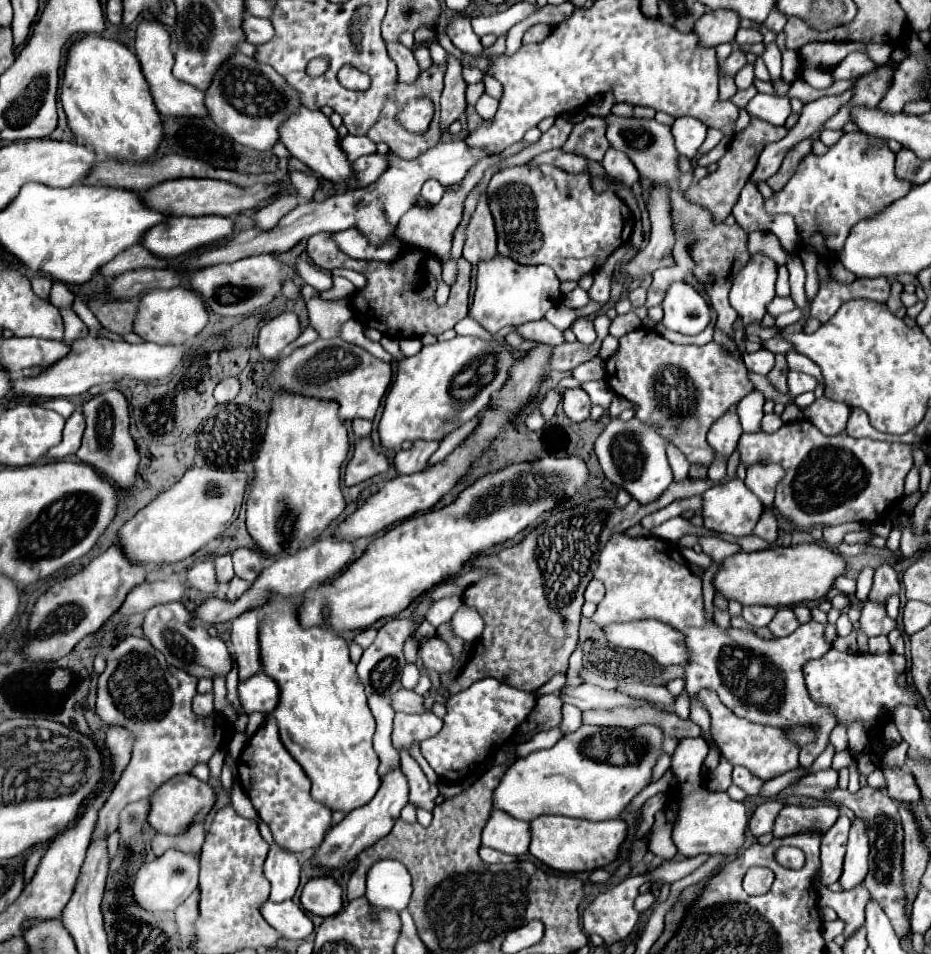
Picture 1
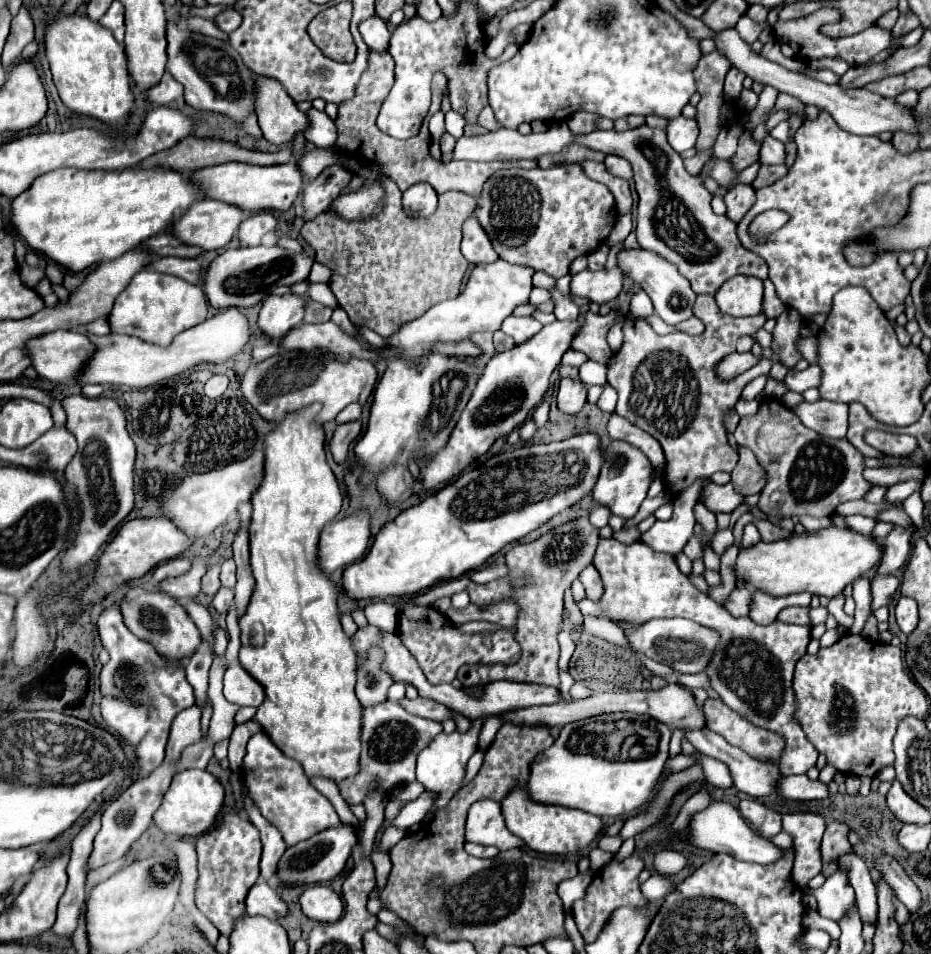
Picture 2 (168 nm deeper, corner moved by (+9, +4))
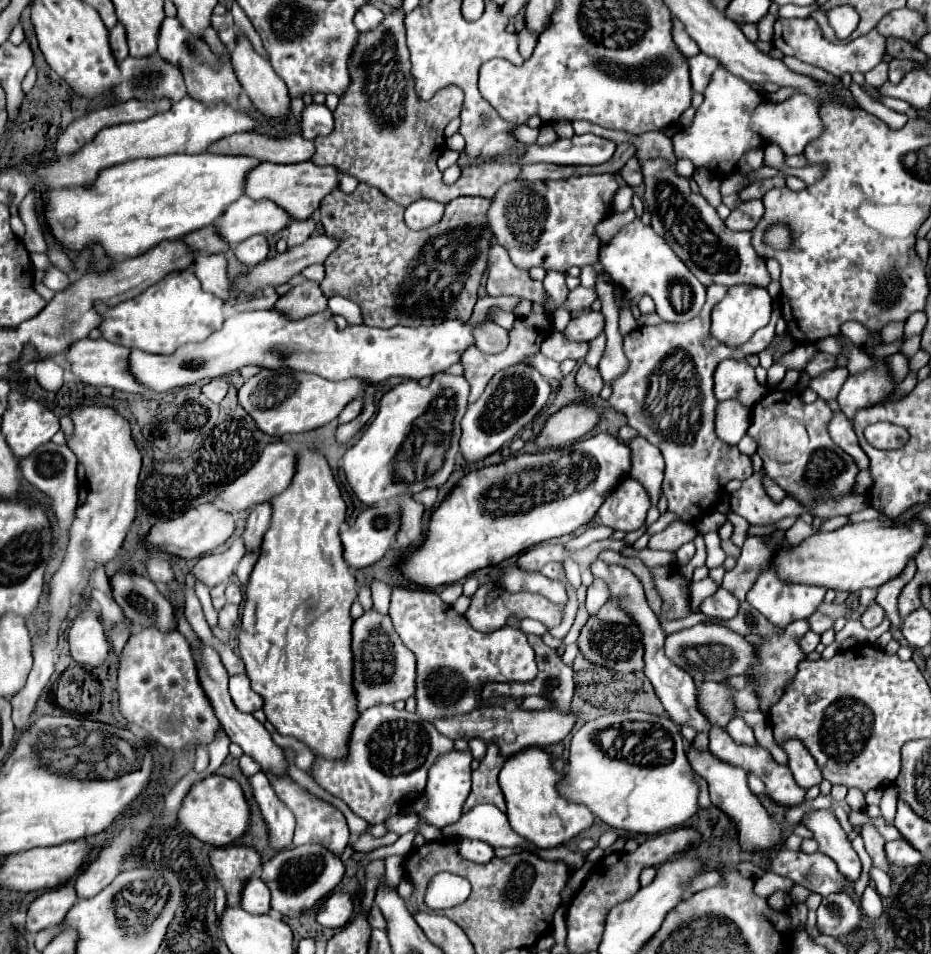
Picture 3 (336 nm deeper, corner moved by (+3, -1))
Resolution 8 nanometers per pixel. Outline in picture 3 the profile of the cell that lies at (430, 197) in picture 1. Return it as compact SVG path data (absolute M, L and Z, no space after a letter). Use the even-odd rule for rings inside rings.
M422 199L406 207L404 221L410 229L418 231L418 229L426 229L438 223L442 219L442 213L444 213L444 205L438 205L436 201L430 201L430 199Z

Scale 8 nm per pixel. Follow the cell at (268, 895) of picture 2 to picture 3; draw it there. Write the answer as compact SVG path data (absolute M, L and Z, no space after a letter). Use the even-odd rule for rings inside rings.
M250 877L244 883L240 895L240 907L248 913L258 913L258 915L270 911L270 891L266 883L262 883L262 879Z

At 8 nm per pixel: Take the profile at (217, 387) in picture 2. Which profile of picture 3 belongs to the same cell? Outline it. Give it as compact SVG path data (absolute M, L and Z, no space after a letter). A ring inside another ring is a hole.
M218 377L218 379L212 379L212 381L204 383L200 389L202 389L202 393L204 393L210 401L220 403L220 401L224 399L224 395L228 393L228 383L226 383L226 379Z

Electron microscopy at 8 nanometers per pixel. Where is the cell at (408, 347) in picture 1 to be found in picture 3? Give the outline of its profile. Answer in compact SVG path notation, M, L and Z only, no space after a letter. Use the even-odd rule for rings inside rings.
M334 295L328 299L328 309L334 313L334 315L342 315L346 317L350 323L362 323L362 315L360 315L360 309L356 303L340 297L340 295Z

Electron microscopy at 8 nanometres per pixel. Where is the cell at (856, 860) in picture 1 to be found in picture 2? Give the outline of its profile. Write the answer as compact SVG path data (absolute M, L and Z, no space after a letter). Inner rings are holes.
M836 868L812 894L818 900L818 912L830 920L840 920L840 916L854 906L854 890L848 884L848 872L844 868Z

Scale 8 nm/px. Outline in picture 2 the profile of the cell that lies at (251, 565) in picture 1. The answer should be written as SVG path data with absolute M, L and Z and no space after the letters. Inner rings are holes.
M228 558L228 560L222 562L220 580L222 580L222 586L234 588L234 584L236 584L236 564L234 564L234 558Z

